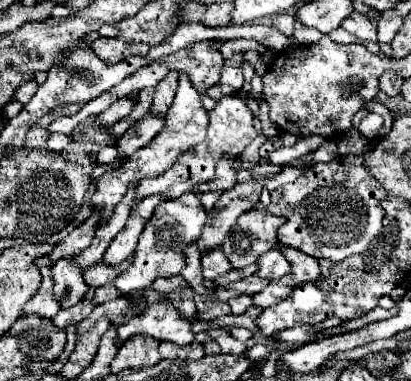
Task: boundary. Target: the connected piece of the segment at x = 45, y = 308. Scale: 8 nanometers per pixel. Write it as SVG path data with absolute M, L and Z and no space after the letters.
M41 266L41 274L43 274L43 284L37 290L37 294L25 304L25 314L39 314L39 316L55 316L59 312L59 300L55 300L53 294L53 278L51 278L51 270L49 266Z

